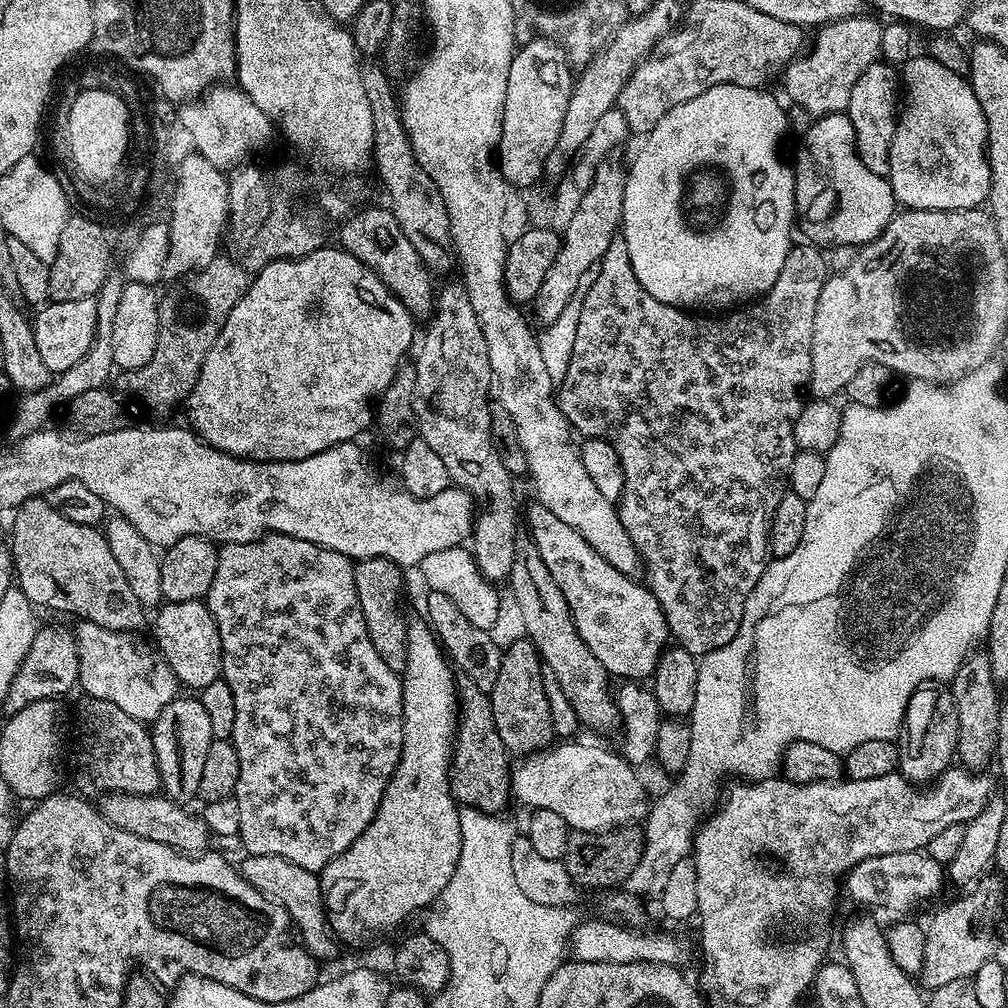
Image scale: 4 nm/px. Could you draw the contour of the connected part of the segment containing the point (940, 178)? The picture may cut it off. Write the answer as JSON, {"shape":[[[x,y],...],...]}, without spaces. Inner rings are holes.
{"shape":[[[916,54],[903,65],[902,92],[908,95],[908,109],[896,121],[887,175],[897,205],[908,210],[981,207],[991,192],[987,122],[969,81],[934,58]]]}

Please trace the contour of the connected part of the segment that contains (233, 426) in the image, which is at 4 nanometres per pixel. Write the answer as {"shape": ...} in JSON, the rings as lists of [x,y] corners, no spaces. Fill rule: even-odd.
{"shape":[[[321,246],[305,256],[289,258],[287,260],[269,260],[263,265],[260,273],[251,277],[246,294],[238,298],[234,310],[226,318],[226,326],[222,326],[222,334],[210,346],[210,354],[200,367],[198,378],[194,382],[192,391],[186,401],[188,420],[193,432],[212,448],[225,452],[231,456],[239,456],[241,460],[301,460],[310,458],[322,450],[330,450],[330,446],[347,444],[357,439],[359,432],[364,432],[374,420],[374,405],[380,395],[390,386],[396,377],[396,371],[405,363],[408,347],[412,344],[412,335],[417,325],[414,323],[412,311],[407,308],[391,290],[378,278],[374,270],[370,270],[358,258],[354,258],[339,246]]]}

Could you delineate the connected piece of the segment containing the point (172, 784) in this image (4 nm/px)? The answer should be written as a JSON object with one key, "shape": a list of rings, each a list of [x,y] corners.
{"shape":[[[192,694],[177,695],[176,699],[158,714],[158,718],[151,721],[150,731],[163,795],[177,804],[187,805],[188,800],[195,801],[200,795],[206,750],[210,750],[214,739],[210,730],[210,717],[206,715],[202,702]]]}

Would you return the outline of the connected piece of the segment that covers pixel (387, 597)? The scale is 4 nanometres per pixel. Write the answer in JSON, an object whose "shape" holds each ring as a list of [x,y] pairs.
{"shape":[[[366,558],[355,561],[354,564],[358,602],[362,606],[370,642],[374,642],[374,650],[378,650],[382,662],[386,662],[386,666],[390,666],[390,670],[397,674],[403,673],[408,645],[408,620],[396,609],[400,604],[400,591],[404,588],[400,575],[402,575],[400,565],[386,558]]]}

